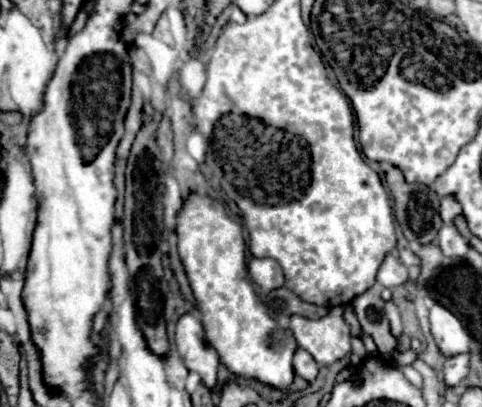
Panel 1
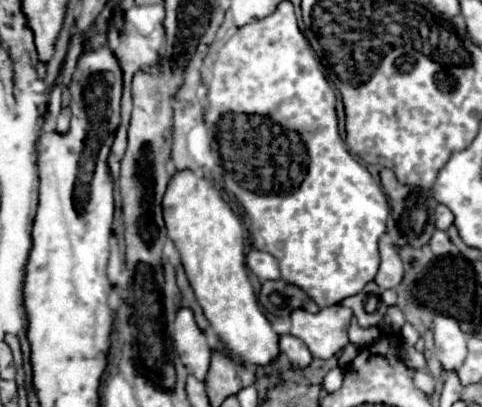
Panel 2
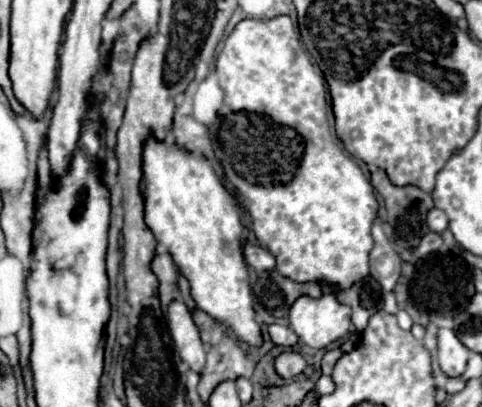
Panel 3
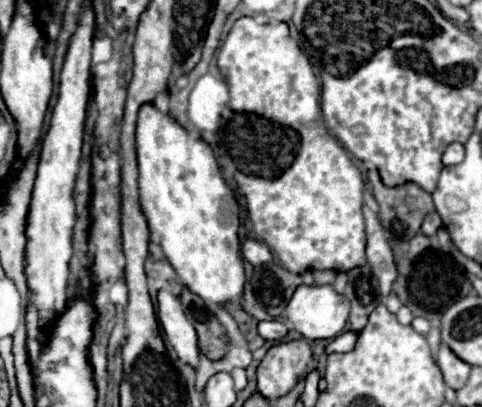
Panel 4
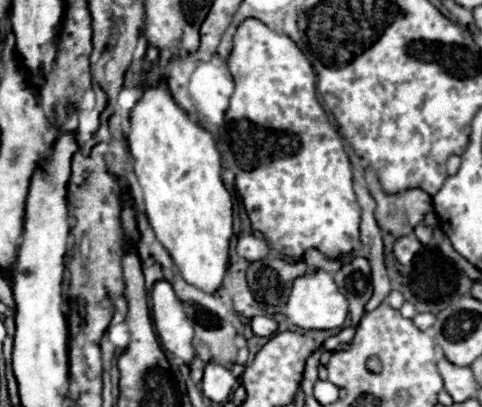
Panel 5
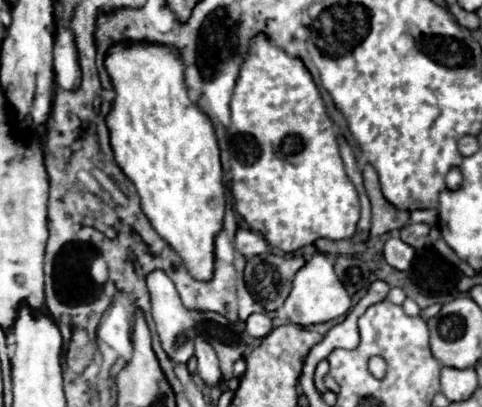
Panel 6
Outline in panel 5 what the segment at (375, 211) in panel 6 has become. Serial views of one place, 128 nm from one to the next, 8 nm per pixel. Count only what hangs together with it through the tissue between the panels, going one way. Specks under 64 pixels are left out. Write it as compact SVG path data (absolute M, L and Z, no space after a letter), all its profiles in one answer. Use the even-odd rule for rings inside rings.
M366 168L364 176L372 198L376 200L374 216L378 226L396 238L410 234L414 226L422 222L428 206L432 208L432 200L428 202L428 194L424 190L414 188L402 194L386 194L380 188L380 182L372 168Z

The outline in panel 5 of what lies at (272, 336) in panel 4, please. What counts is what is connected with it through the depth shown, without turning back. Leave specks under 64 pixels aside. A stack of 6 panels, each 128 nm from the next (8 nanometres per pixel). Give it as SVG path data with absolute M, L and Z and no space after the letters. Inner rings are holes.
M254 316L250 326L252 326L252 332L256 336L266 336L266 338L276 334L276 330L278 330L278 324L272 316Z

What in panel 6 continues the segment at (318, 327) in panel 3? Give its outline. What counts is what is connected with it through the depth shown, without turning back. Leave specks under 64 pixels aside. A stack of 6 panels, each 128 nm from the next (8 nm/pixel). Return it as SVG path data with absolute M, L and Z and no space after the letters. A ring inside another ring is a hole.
M316 252L304 264L304 268L296 272L294 282L292 282L292 292L288 294L284 302L284 312L290 322L300 324L300 326L310 326L310 324L320 324L320 322L328 322L328 320L344 316L350 310L350 306L352 306L350 296L334 272L332 258L322 252Z

